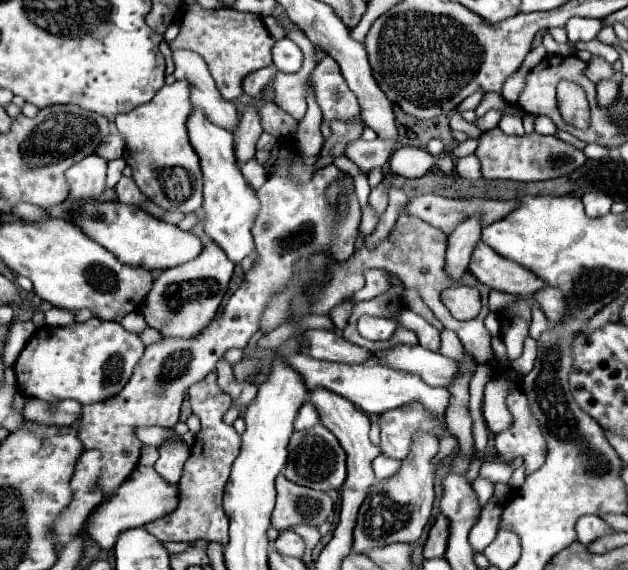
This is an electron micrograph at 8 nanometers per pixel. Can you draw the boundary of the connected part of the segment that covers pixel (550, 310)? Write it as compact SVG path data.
M541 287L541 289L537 289L531 297L539 303L541 311L545 313L545 317L547 317L549 321L553 321L553 323L561 321L563 311L565 311L565 301L563 301L559 289L553 289L553 287Z

